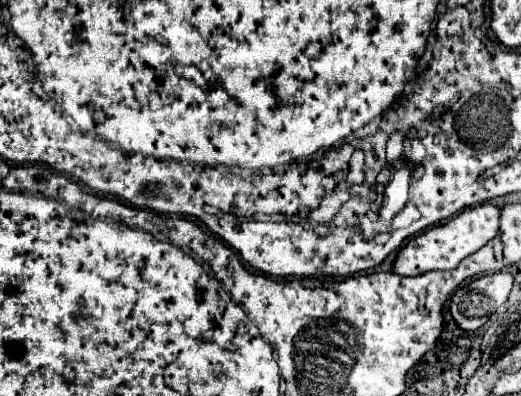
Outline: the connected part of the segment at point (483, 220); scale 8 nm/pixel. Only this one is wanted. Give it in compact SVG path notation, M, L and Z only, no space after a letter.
M479 204L475 208L463 210L459 216L451 218L443 226L435 226L421 236L407 242L405 248L399 250L391 272L399 276L419 276L429 270L453 270L459 262L479 248L483 248L491 238L499 234L499 208L493 204Z

